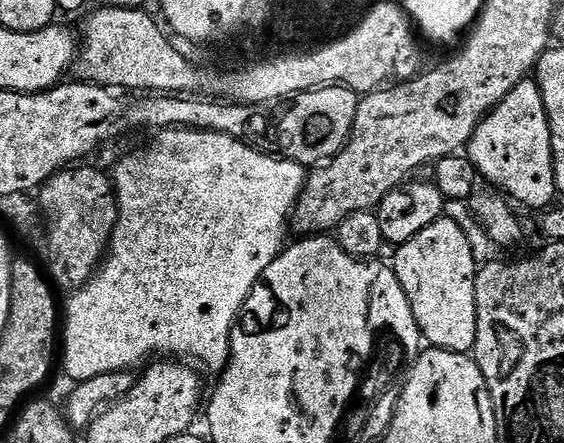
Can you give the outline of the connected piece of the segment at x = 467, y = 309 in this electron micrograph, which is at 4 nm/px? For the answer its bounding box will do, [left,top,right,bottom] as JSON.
[394,218,478,353]

